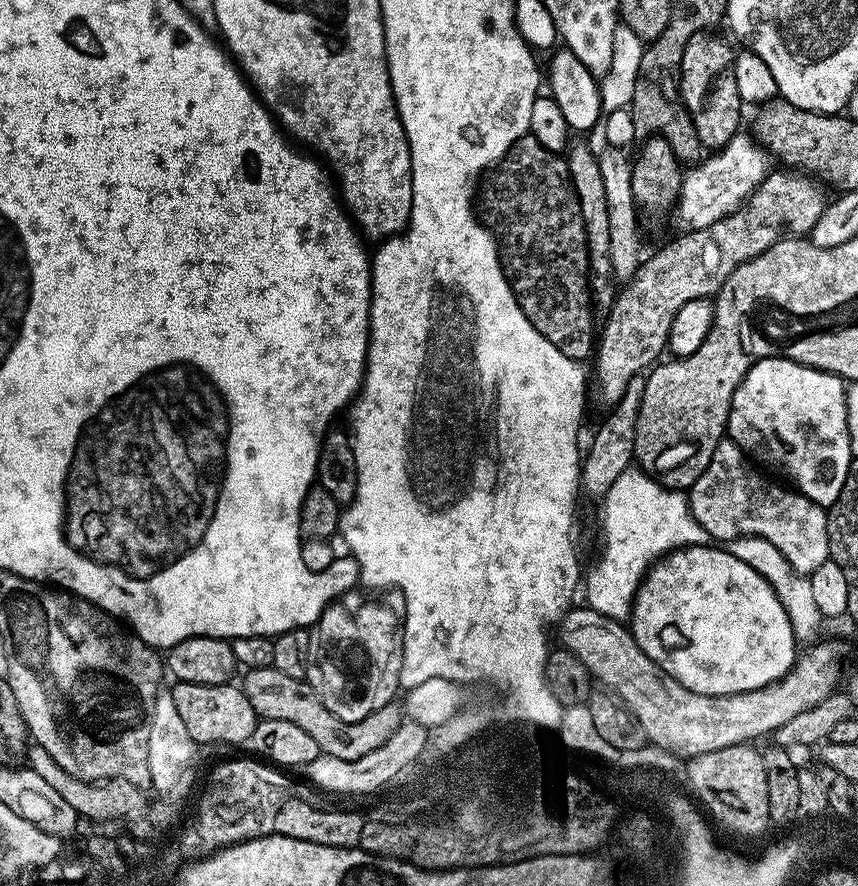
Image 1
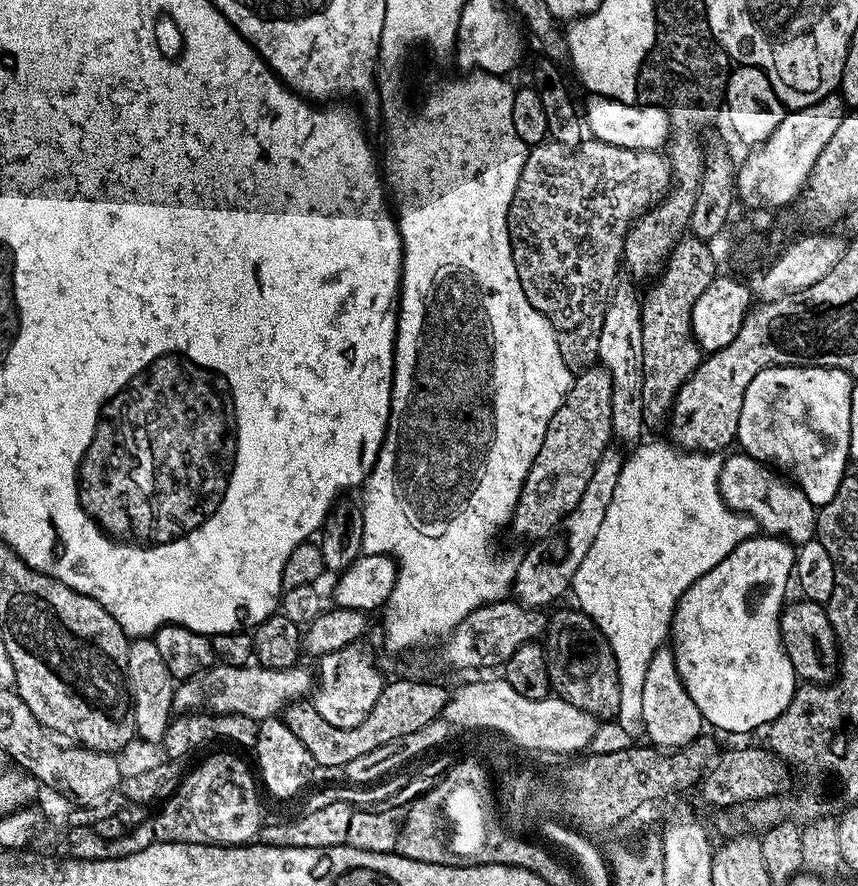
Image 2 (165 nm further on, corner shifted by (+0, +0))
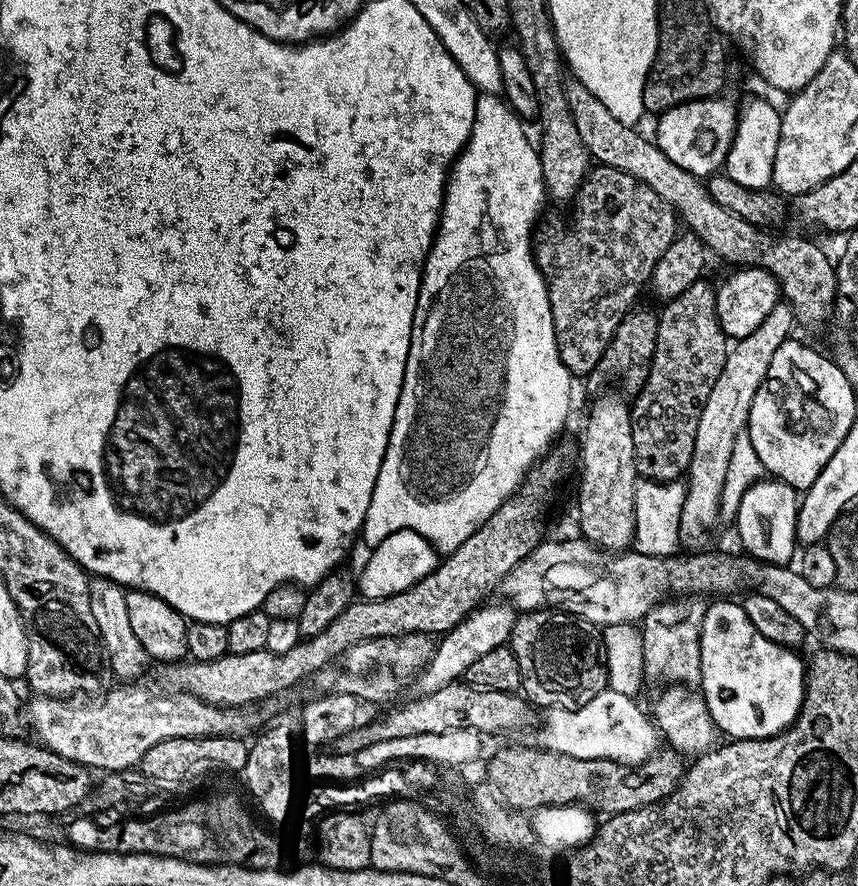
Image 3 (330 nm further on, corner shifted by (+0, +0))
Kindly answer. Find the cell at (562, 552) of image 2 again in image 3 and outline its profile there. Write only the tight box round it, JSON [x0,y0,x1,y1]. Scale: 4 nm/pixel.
[420,602,518,693]

